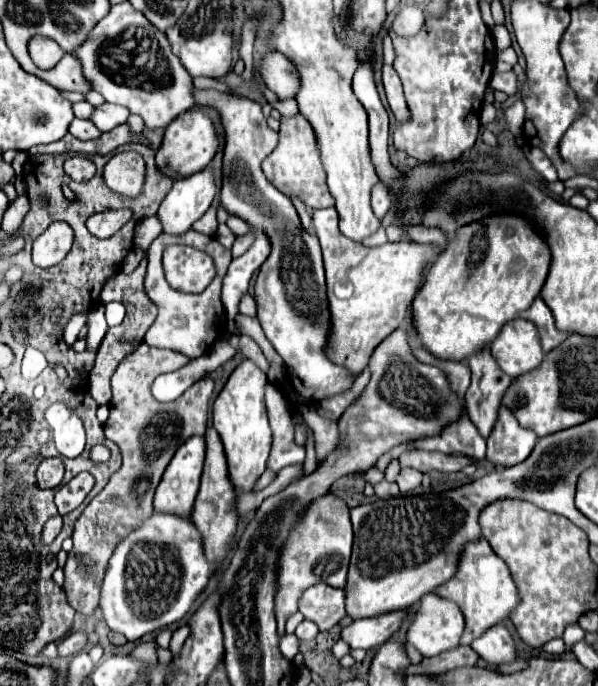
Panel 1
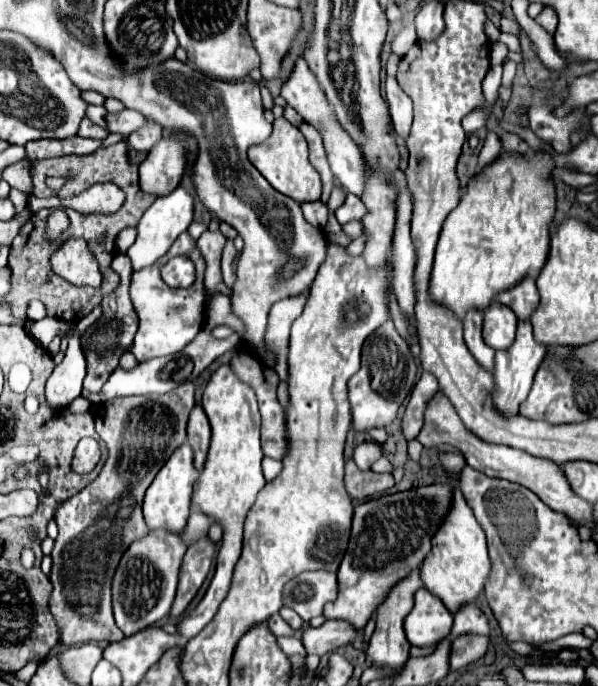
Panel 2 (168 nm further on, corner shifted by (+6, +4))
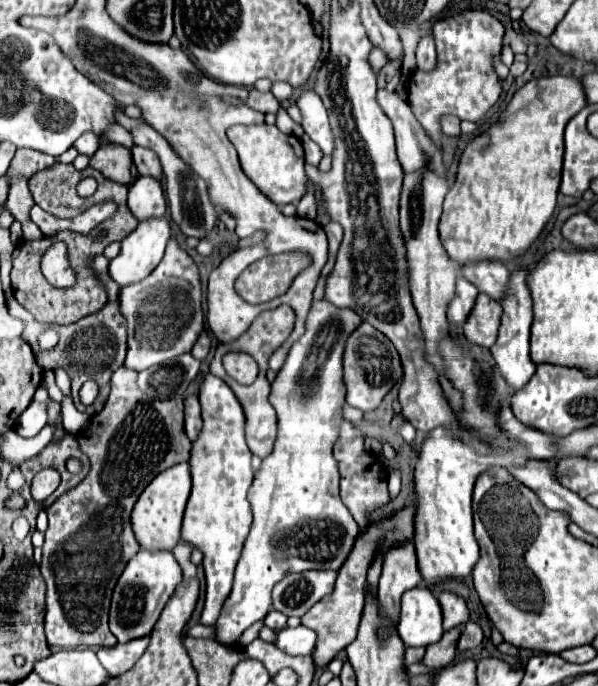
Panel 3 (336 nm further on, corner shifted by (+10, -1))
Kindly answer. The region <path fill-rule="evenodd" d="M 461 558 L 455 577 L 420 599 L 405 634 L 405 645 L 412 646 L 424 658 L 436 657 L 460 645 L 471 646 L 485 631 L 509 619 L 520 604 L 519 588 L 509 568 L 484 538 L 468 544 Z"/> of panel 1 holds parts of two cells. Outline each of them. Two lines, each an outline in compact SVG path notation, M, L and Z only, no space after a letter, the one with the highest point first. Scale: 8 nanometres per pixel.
M484 538L468 544L461 558L455 577L436 588L436 592L439 597L456 603L463 612L465 630L460 645L471 646L485 631L510 618L511 612L520 604L520 593L506 563L491 550Z
M437 592L428 593L420 599L416 613L405 634L405 645L412 646L424 658L436 657L460 646L460 639L465 630L465 619L459 606L450 600L438 596Z

